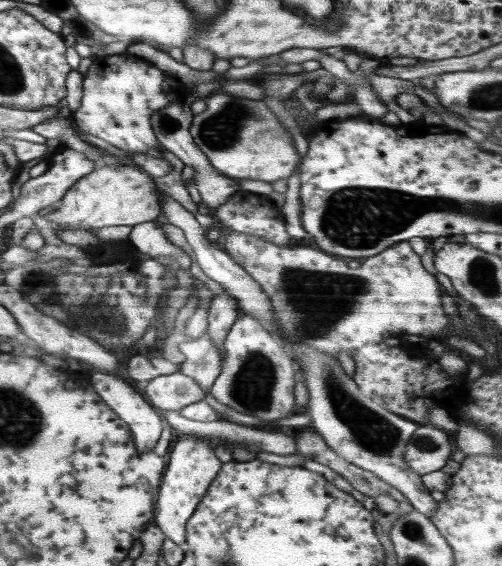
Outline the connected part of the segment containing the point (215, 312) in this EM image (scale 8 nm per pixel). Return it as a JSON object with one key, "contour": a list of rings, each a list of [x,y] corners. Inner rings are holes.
{"contour":[[[224,291],[211,299],[211,304],[208,308],[207,332],[212,338],[212,345],[216,345],[222,360],[226,353],[224,352],[224,338],[228,335],[228,329],[232,327],[232,324],[238,318],[237,306],[237,300]]]}

